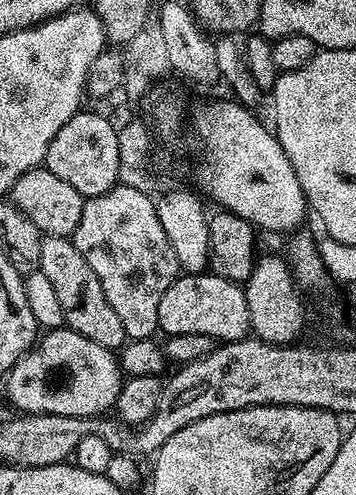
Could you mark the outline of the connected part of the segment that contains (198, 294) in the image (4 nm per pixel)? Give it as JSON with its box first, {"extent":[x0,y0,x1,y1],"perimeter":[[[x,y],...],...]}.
{"extent":[157,271,251,343],"perimeter":[[[210,271],[180,275],[175,278],[169,291],[165,291],[165,295],[161,295],[161,307],[157,310],[159,329],[162,332],[165,331],[164,334],[167,337],[173,335],[209,335],[223,343],[244,340],[251,333],[251,324],[249,323],[249,303],[245,303],[243,291],[244,286],[242,284],[216,277]]]}

